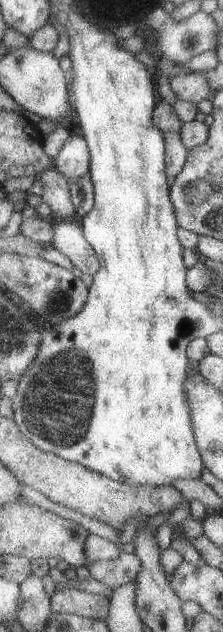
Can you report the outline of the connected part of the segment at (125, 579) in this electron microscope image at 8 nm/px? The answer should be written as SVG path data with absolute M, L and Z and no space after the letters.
M134 552L122 553L116 560L98 561L88 567L92 578L115 589L137 578L142 559Z

